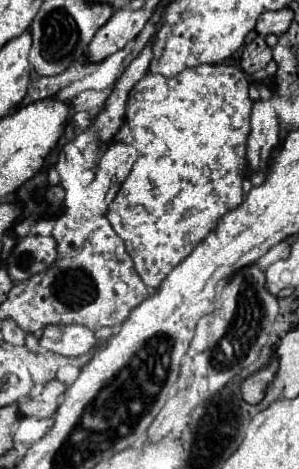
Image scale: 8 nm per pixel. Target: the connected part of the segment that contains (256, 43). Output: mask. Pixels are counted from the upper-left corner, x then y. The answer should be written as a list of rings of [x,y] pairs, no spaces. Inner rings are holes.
[[[257,37],[253,39],[247,47],[243,47],[243,53],[241,53],[241,69],[249,75],[265,69],[265,65],[273,59],[273,53],[269,49],[269,45],[265,43],[263,37]]]

